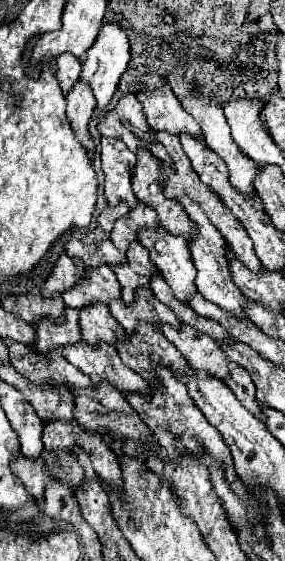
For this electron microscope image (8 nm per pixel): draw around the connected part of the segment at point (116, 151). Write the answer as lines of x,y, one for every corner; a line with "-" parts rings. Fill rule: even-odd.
101,139
101,165
105,173
105,197
111,207
127,201
135,209
137,197
131,191
131,169
135,169
135,153
131,153
119,139

